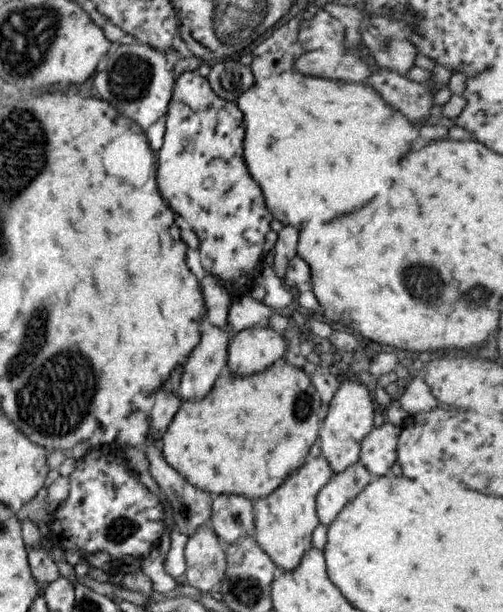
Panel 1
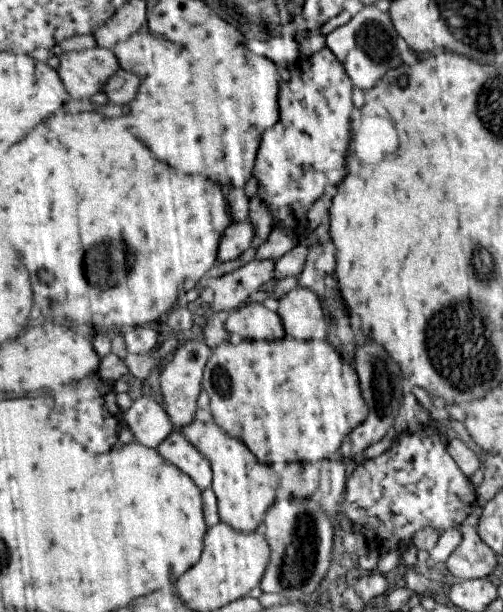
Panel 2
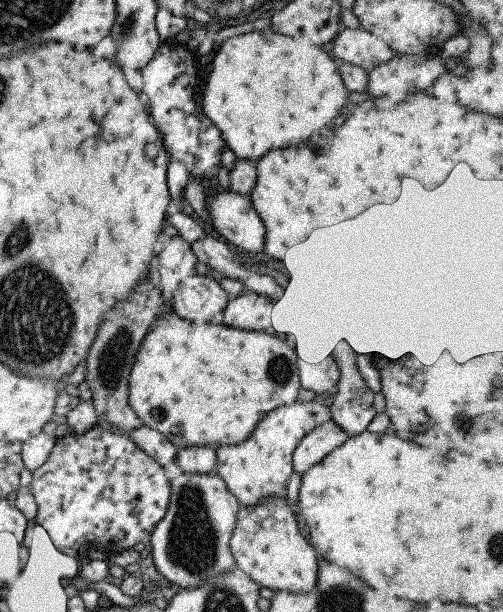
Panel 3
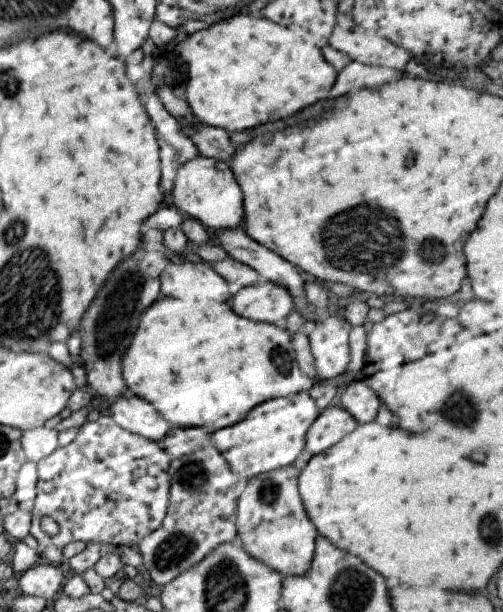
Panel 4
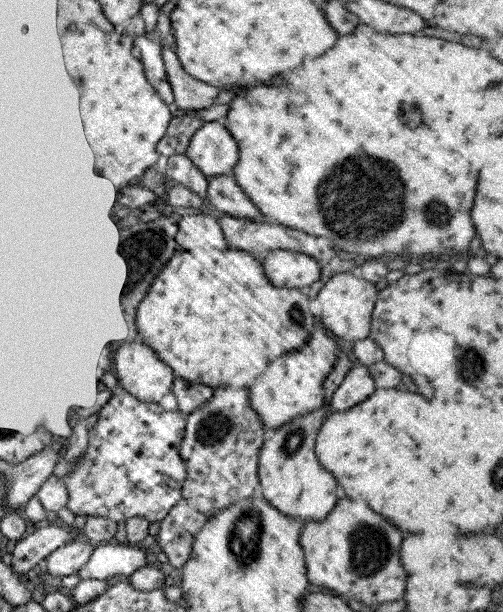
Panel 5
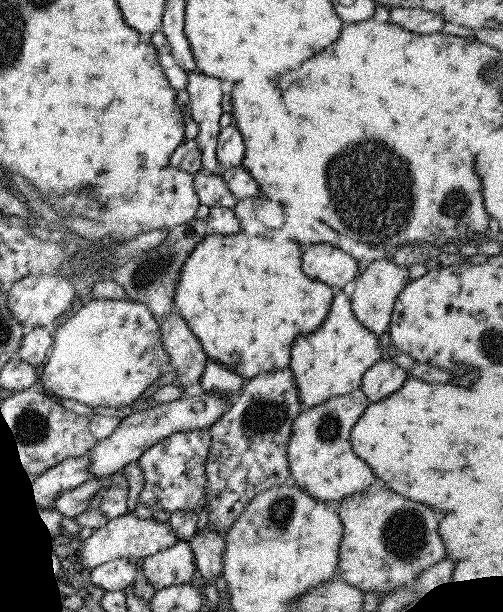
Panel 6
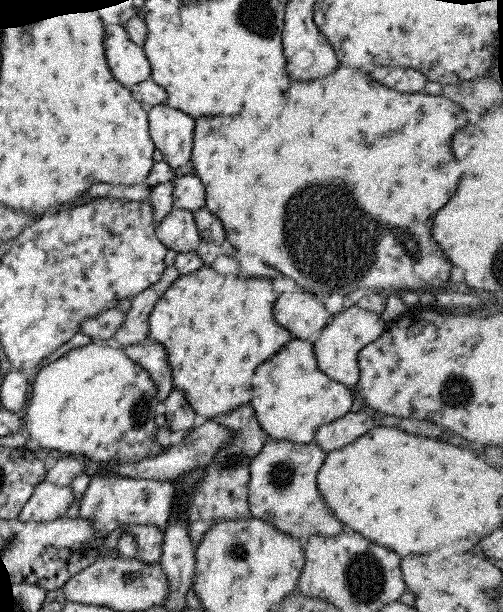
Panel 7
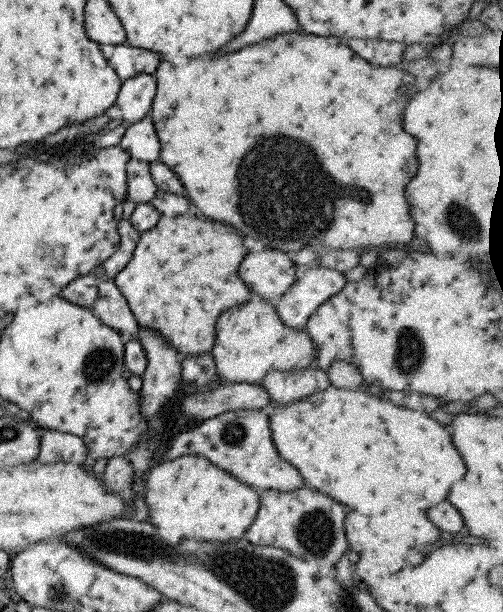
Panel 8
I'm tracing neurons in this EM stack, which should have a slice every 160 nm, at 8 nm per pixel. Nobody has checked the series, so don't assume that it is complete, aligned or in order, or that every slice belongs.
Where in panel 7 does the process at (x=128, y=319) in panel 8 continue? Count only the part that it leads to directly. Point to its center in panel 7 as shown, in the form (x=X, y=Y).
(x=150, y=355)

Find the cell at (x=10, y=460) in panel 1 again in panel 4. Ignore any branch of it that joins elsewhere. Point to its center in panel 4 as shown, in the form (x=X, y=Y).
(x=21, y=389)

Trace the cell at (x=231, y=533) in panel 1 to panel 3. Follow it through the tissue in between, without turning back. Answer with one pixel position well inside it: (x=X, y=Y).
(x=190, y=460)

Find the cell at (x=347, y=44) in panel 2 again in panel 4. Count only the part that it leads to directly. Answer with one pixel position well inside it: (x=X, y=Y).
(x=133, y=4)

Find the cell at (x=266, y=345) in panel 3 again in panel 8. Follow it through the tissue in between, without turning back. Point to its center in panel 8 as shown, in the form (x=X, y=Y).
(x=182, y=273)

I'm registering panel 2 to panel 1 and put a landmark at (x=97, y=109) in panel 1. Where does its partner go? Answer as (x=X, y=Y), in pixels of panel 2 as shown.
(x=406, y=84)

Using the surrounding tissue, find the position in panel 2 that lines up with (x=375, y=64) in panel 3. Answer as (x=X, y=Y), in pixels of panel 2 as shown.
(x=127, y=64)

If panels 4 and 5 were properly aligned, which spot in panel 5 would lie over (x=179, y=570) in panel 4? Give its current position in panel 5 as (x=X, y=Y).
(x=198, y=546)

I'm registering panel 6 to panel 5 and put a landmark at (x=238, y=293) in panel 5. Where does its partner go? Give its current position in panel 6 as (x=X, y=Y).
(x=265, y=299)

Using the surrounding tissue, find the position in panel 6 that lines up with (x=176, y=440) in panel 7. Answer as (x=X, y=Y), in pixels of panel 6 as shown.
(x=212, y=387)

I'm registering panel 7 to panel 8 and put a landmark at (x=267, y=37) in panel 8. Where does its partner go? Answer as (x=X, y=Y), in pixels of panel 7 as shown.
(x=295, y=70)

